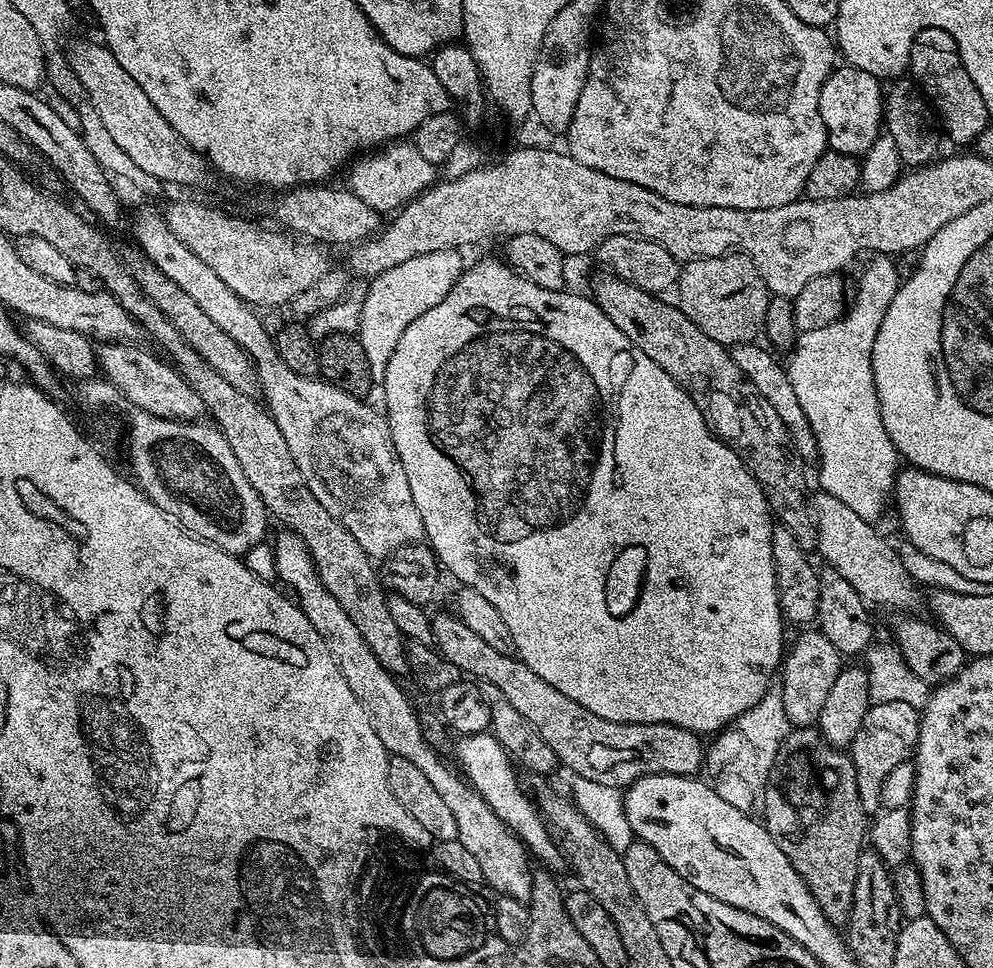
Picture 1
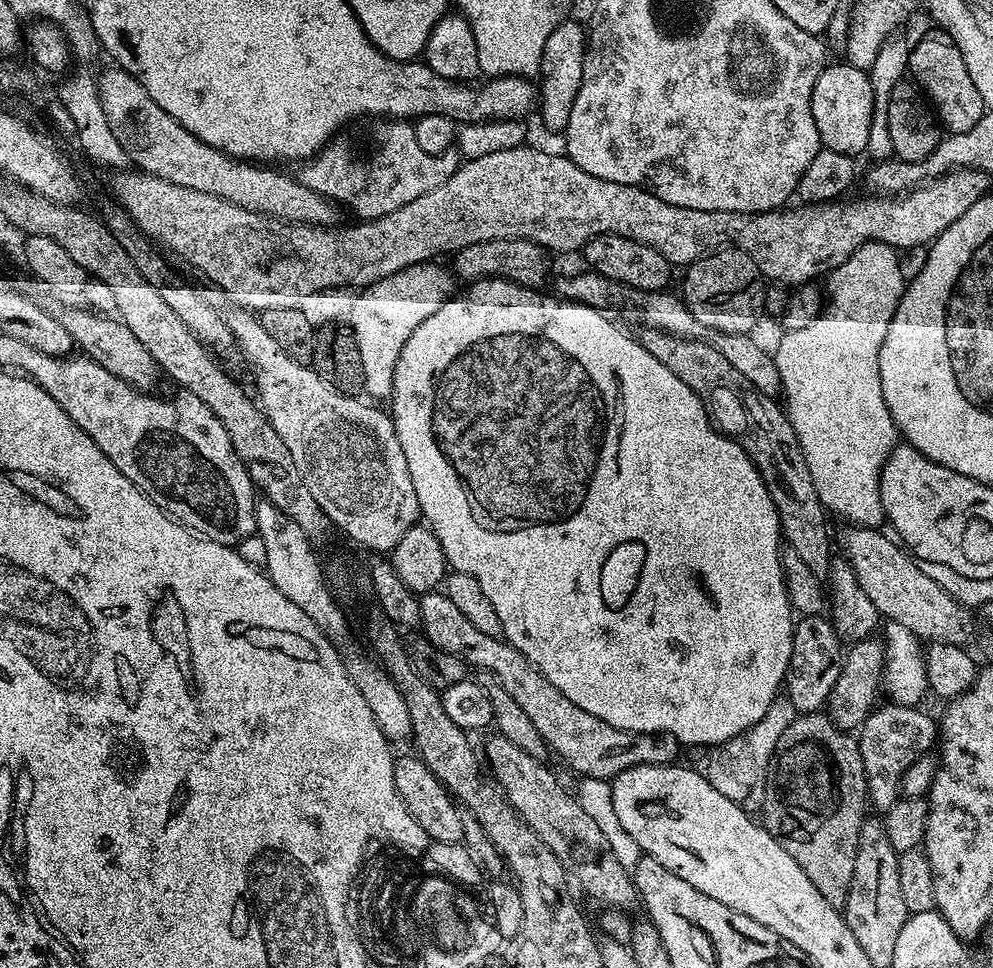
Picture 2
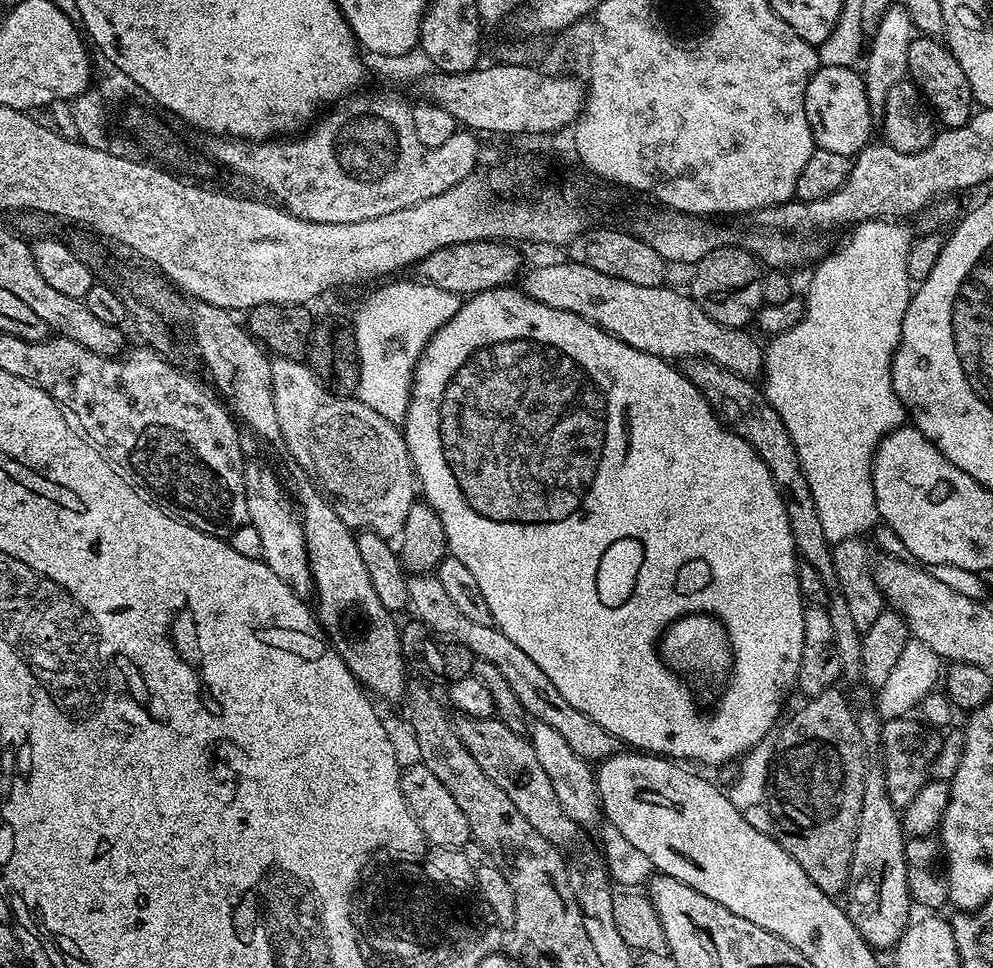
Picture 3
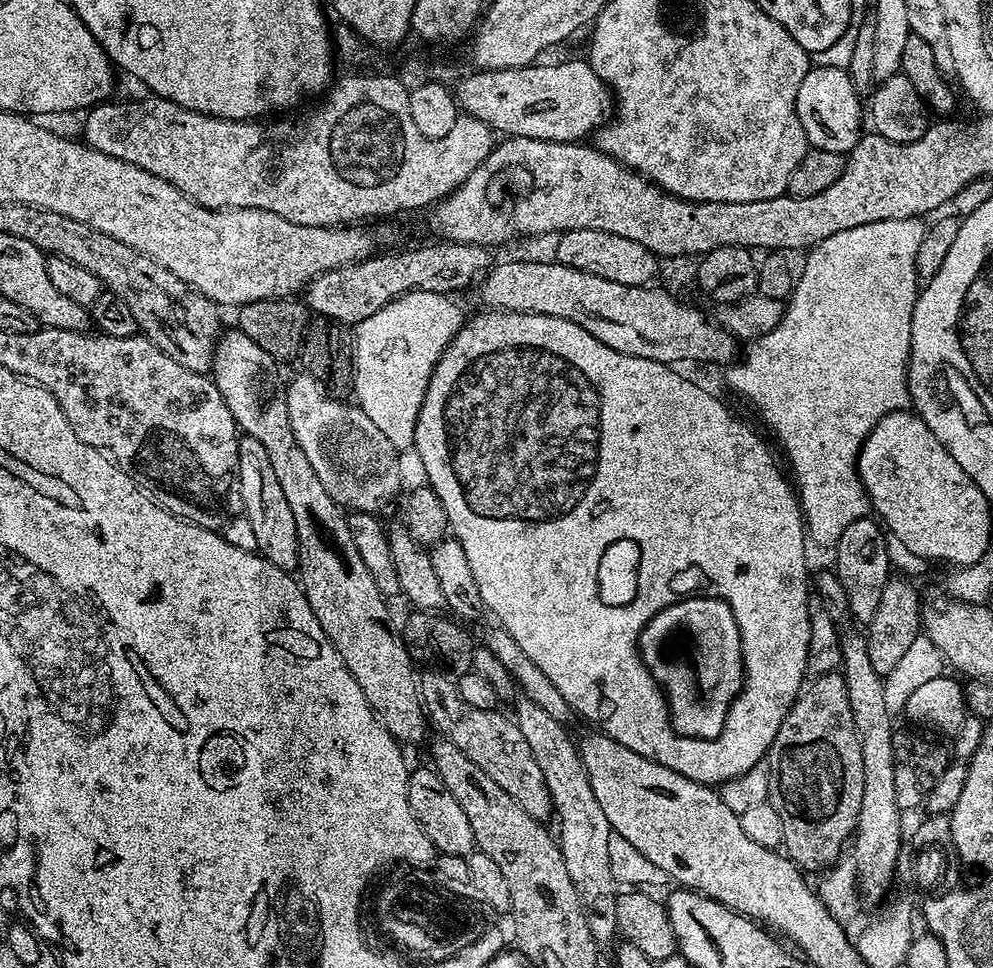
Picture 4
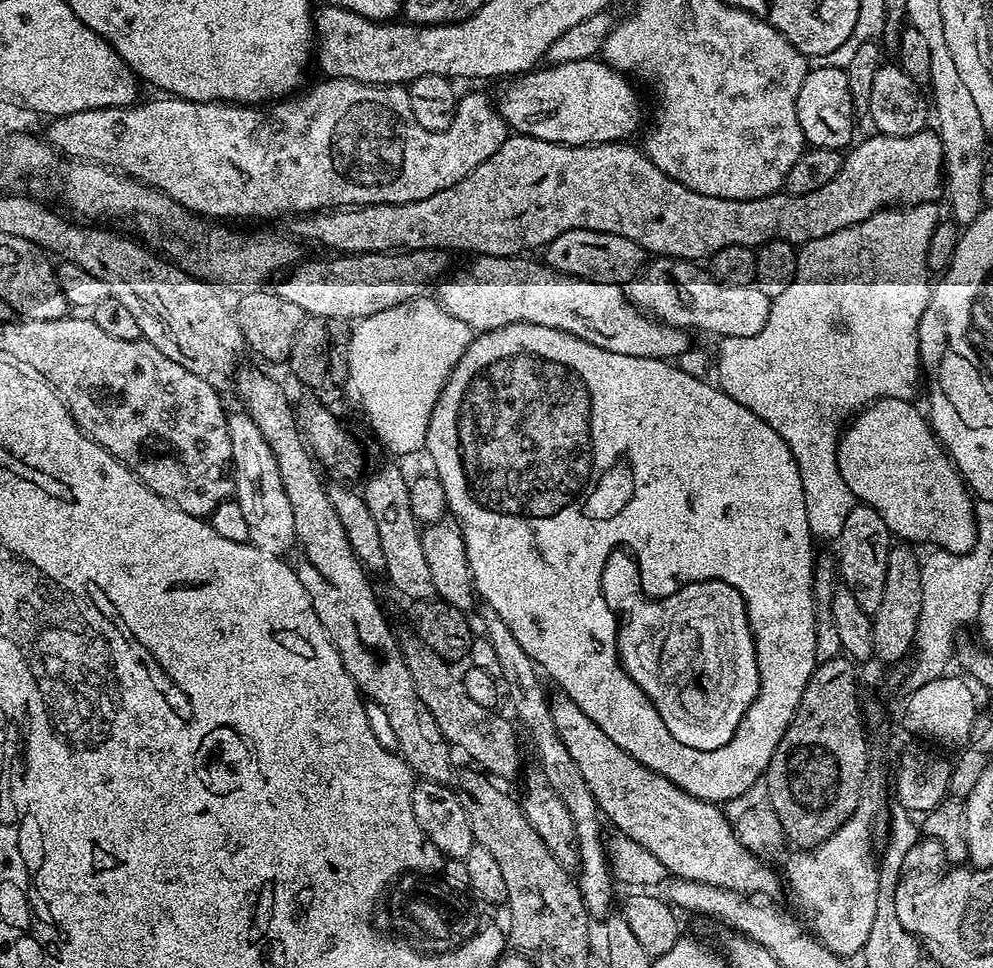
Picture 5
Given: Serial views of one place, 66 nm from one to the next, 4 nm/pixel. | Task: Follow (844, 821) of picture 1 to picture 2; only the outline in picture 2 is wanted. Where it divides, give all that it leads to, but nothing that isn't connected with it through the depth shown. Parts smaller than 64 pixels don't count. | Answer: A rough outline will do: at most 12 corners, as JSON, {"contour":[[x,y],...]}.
{"contour":[[823,711],[773,746],[762,823],[843,909],[869,807]]}

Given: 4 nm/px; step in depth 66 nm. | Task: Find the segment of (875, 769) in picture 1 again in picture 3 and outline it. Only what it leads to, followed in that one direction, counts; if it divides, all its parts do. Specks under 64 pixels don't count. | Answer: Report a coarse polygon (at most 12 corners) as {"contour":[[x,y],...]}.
{"contour":[[911,715],[881,723],[890,802],[910,806],[941,737]]}

